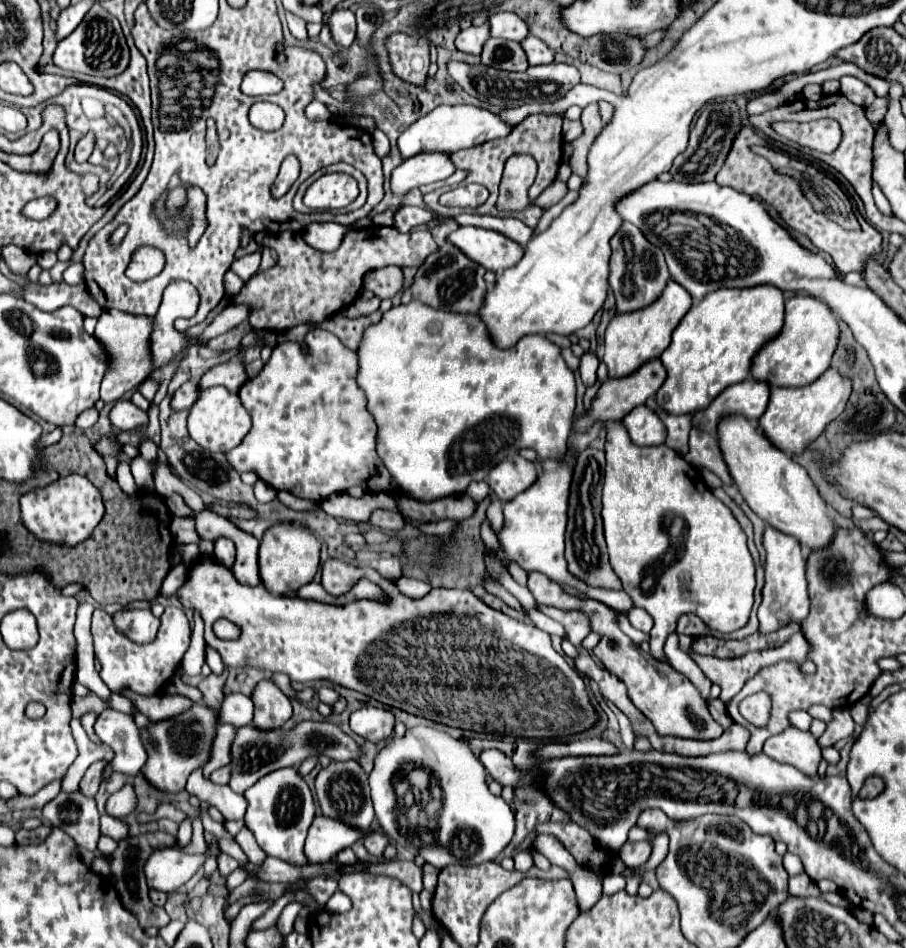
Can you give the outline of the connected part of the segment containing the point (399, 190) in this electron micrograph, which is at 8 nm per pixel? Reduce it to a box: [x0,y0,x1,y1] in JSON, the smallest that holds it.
[390,153,454,195]

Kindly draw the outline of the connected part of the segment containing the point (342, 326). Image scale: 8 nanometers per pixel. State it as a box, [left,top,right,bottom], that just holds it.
[320,313,372,349]

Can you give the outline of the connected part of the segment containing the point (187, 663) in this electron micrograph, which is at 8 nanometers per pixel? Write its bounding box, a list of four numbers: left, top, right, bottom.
[182,611,204,677]

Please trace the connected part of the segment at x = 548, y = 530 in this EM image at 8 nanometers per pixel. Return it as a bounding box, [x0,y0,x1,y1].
[490,453,634,613]

